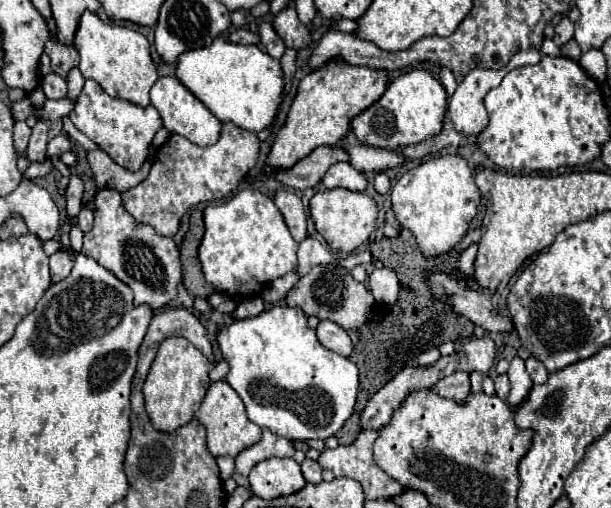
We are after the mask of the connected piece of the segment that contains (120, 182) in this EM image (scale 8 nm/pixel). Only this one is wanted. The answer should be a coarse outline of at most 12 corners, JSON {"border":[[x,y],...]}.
{"border":[[101,149],[87,151],[97,189],[123,191],[149,175],[153,155],[137,173]]}

